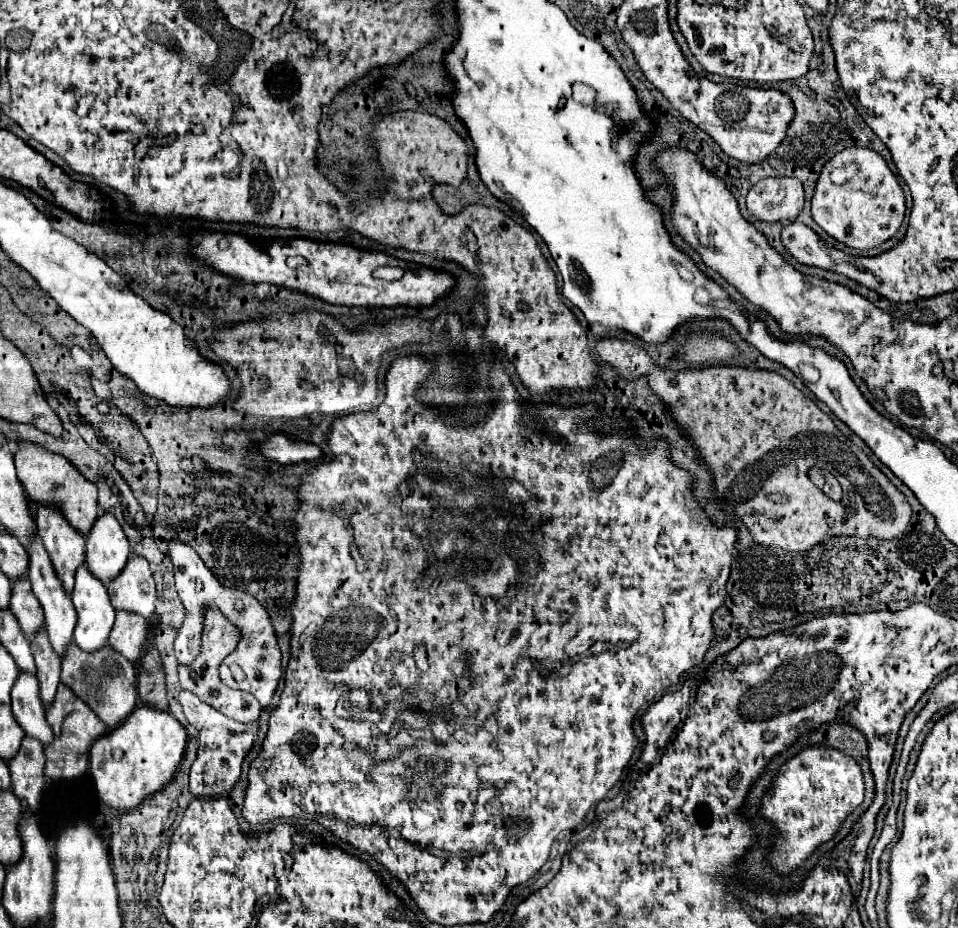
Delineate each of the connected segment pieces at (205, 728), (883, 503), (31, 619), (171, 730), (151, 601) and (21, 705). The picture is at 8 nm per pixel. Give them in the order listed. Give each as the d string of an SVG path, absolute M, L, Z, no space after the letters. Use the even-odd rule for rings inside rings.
M180 691L178 701L182 705L182 711L184 711L188 723L196 727L198 741L200 741L198 757L190 769L190 791L200 799L202 797L220 797L224 791L230 791L236 785L236 781L240 777L242 761L256 741L258 725L232 721L230 717L220 715L214 707L202 703L190 691Z
M718 365L718 367L700 367L700 369L684 369L684 371L668 371L668 381L670 381L670 409L672 409L672 415L674 419L686 429L686 433L694 439L696 447L700 449L702 453L702 459L704 459L704 465L710 469L712 477L716 479L716 491L718 491L718 497L720 497L720 505L724 511L728 513L734 513L736 517L740 517L750 535L754 537L756 543L760 545L772 545L772 547L780 547L784 551L810 551L812 547L816 545L824 545L828 543L830 539L834 537L844 537L844 535L858 535L862 539L878 539L878 541L890 541L890 539L896 539L900 537L908 523L910 523L910 517L912 517L912 509L910 509L910 503L906 501L906 497L888 481L888 477L870 461L870 457L860 449L856 447L848 437L844 437L842 431L836 429L834 421L824 413L820 411L800 389L796 389L790 381L786 381L784 377L780 377L778 373L772 373L772 371L762 371L762 369L746 369L746 367L726 367L726 365ZM812 465L818 465L822 469L828 469L842 485L844 491L852 491L852 501L850 501L850 517L846 519L844 523L844 499L842 501L832 501L828 499L820 489L816 489L816 485L812 485L812 481L808 479L808 469Z
M16 579L12 583L10 609L16 615L20 627L26 635L34 635L36 629L40 629L44 625L42 605L36 601L36 595L32 593L28 579Z
M152 707L134 709L122 725L96 739L90 747L90 773L98 797L114 809L134 809L156 789L172 781L186 749L186 729L168 713Z
M132 555L116 581L108 583L106 589L114 609L132 611L146 619L152 617L156 605L156 589L150 563L144 557Z
M20 671L20 677L16 679L12 687L12 711L20 727L26 735L40 739L44 745L52 743L52 727L48 725L44 713L46 707L40 701L38 693L38 679L34 673Z

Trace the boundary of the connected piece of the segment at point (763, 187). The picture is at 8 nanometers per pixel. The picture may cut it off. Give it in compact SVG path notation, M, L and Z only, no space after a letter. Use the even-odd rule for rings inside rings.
M768 177L748 191L746 207L760 221L790 223L804 209L804 189L794 177Z

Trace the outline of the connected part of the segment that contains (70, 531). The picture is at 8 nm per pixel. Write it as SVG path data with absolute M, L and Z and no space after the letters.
M38 505L38 535L52 559L56 575L64 583L66 593L74 585L74 573L84 563L84 537L62 517L56 505Z

